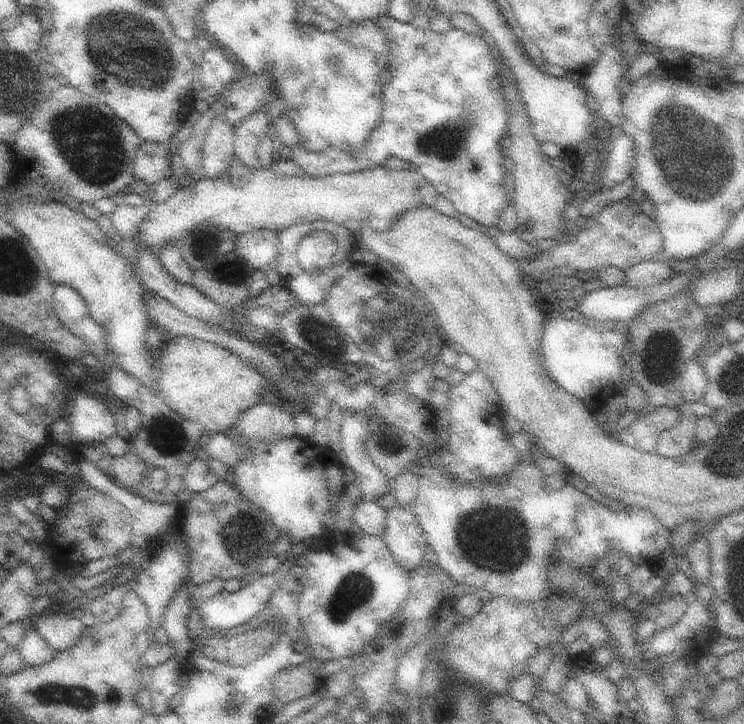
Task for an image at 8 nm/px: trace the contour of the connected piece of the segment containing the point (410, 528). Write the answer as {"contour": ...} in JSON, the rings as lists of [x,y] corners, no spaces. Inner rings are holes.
{"contour":[[[395,504],[391,510],[387,510],[387,528],[381,540],[389,548],[395,562],[409,574],[425,560],[427,536],[421,530],[415,512],[409,508]]]}

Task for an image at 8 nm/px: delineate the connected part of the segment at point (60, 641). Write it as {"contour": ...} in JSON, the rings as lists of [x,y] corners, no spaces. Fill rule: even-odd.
{"contour":[[[49,612],[41,616],[35,624],[35,630],[57,654],[81,642],[81,628],[83,626],[79,622],[79,614],[63,614],[63,612]]]}

